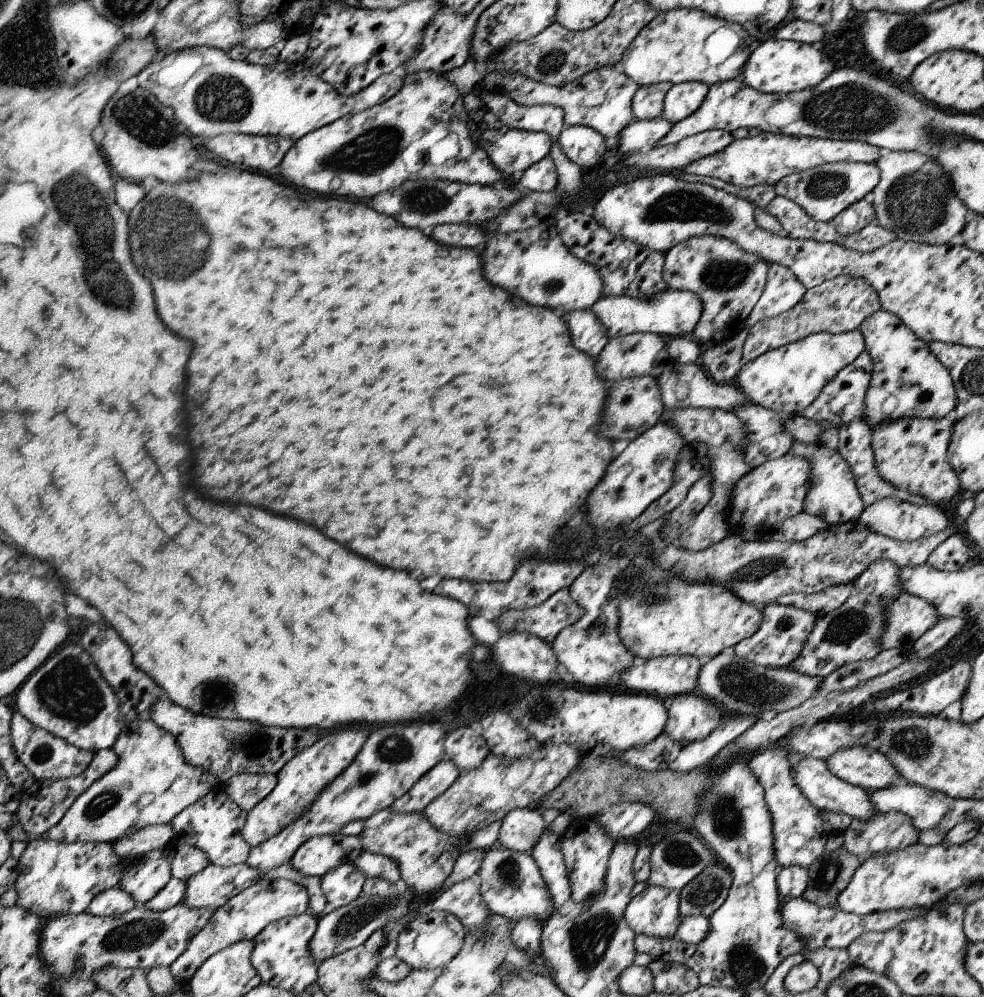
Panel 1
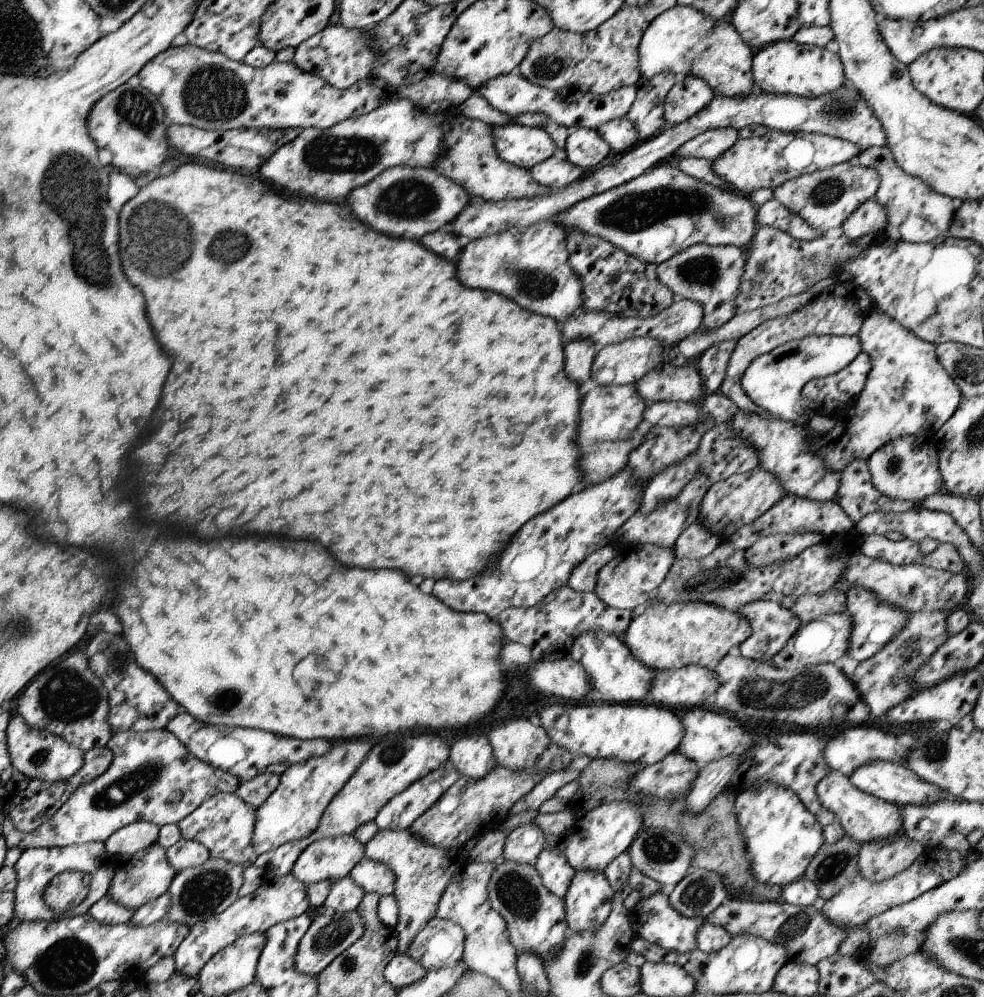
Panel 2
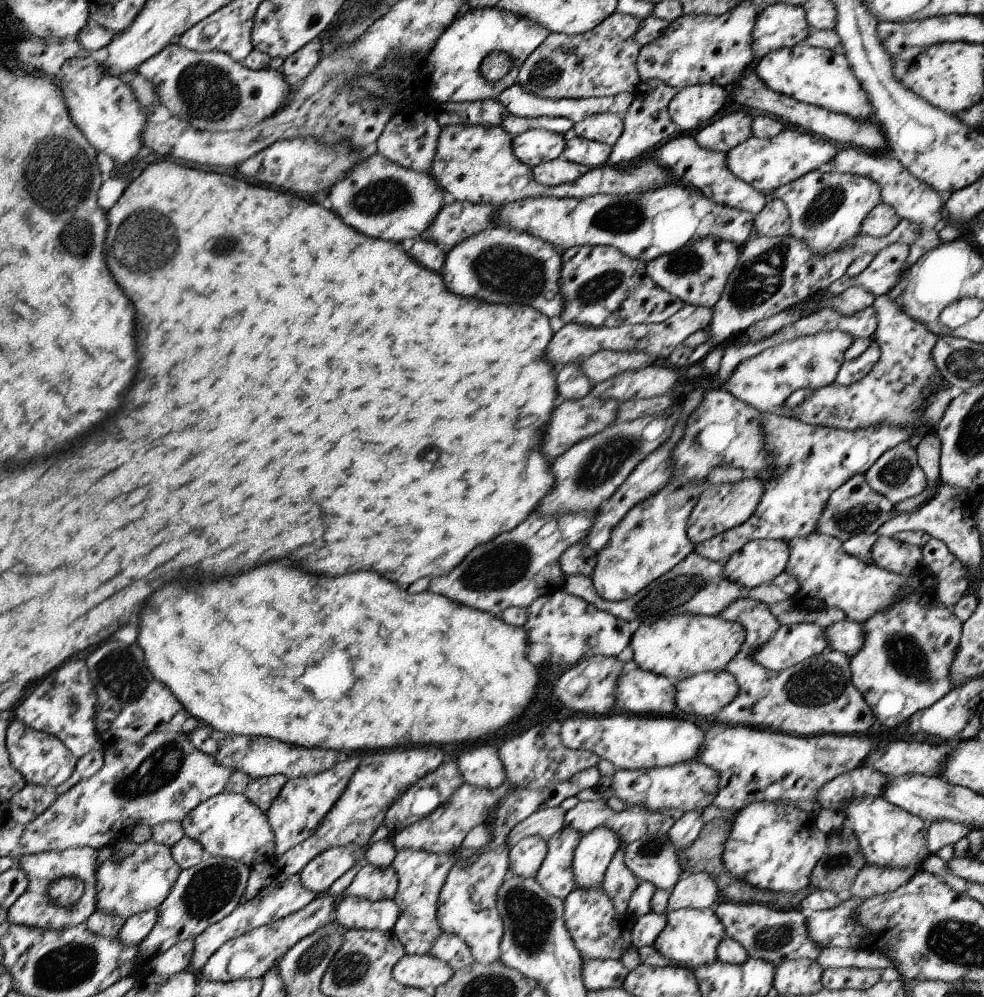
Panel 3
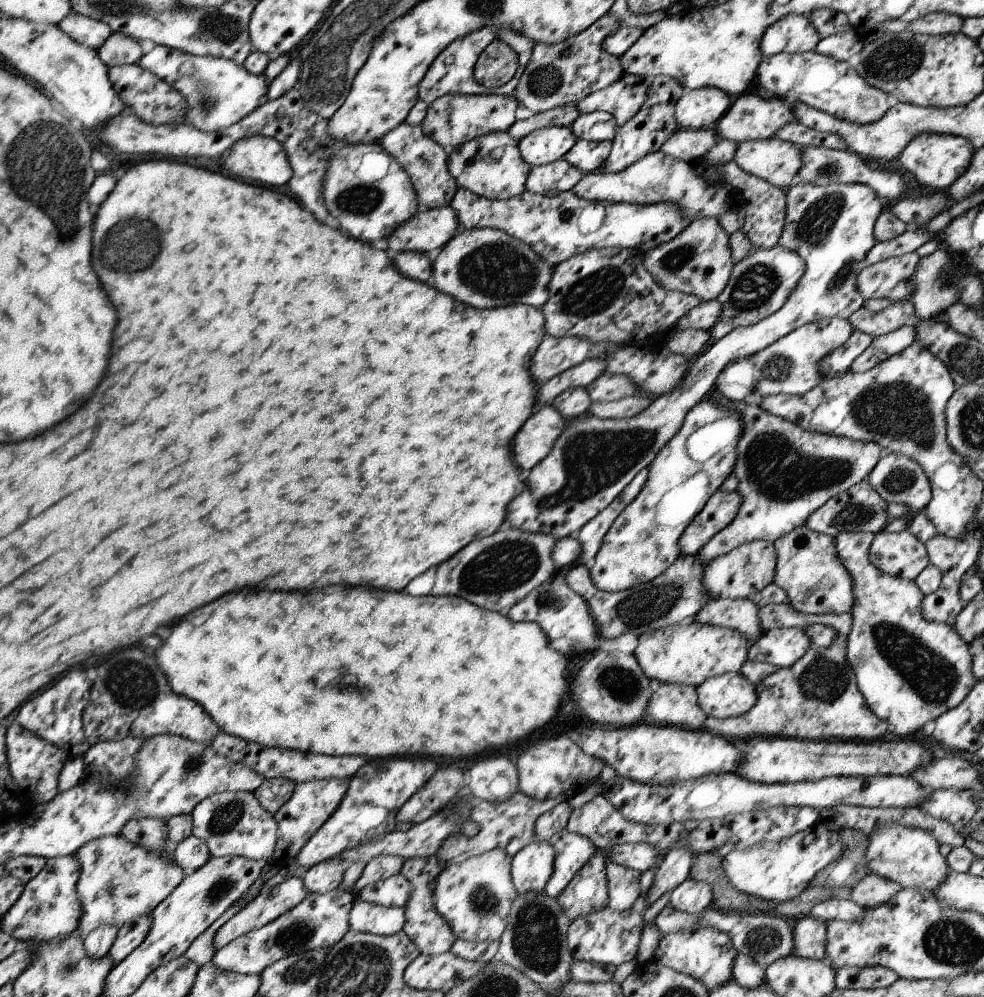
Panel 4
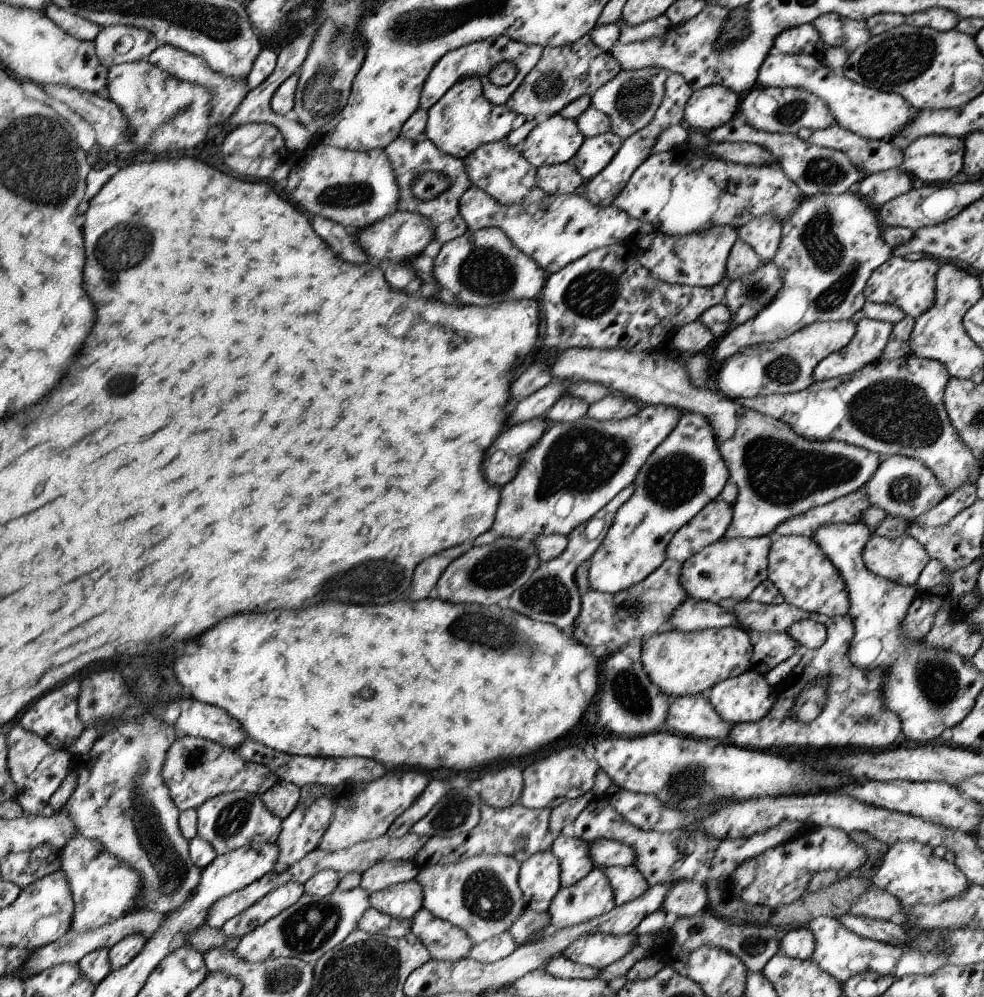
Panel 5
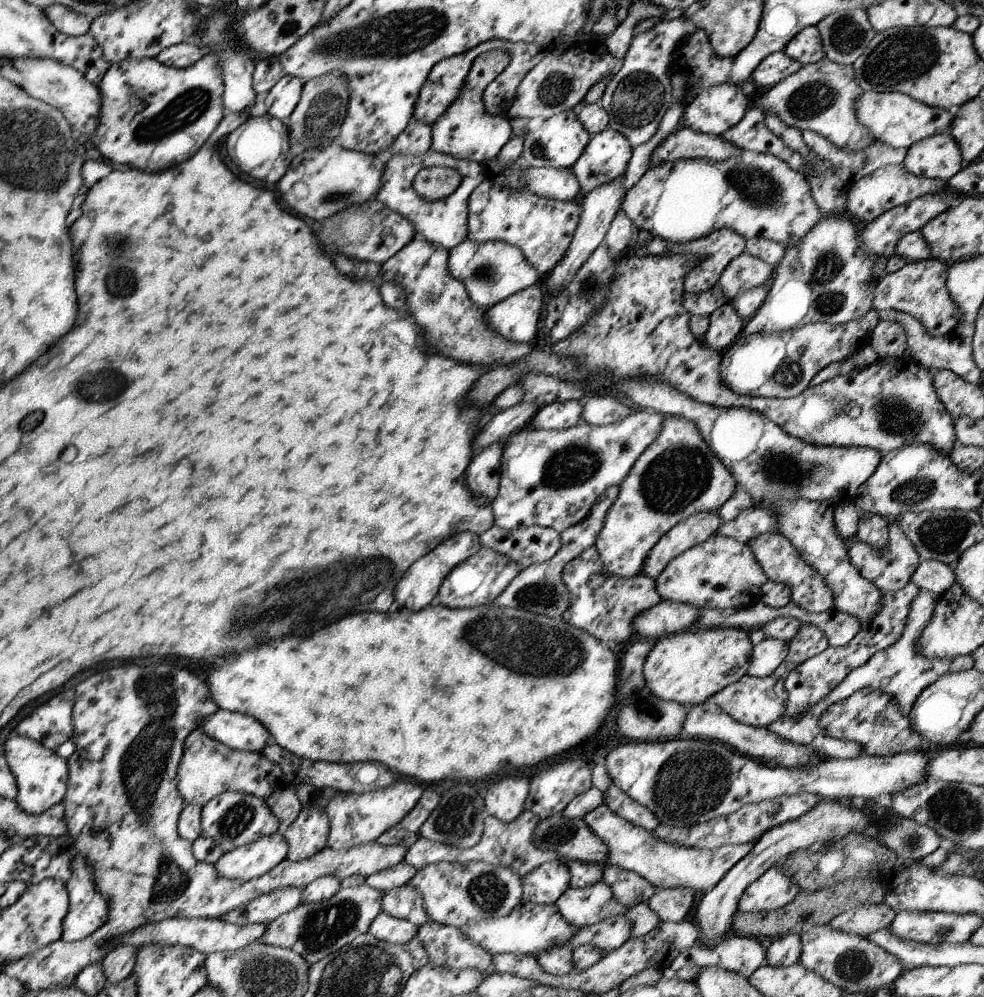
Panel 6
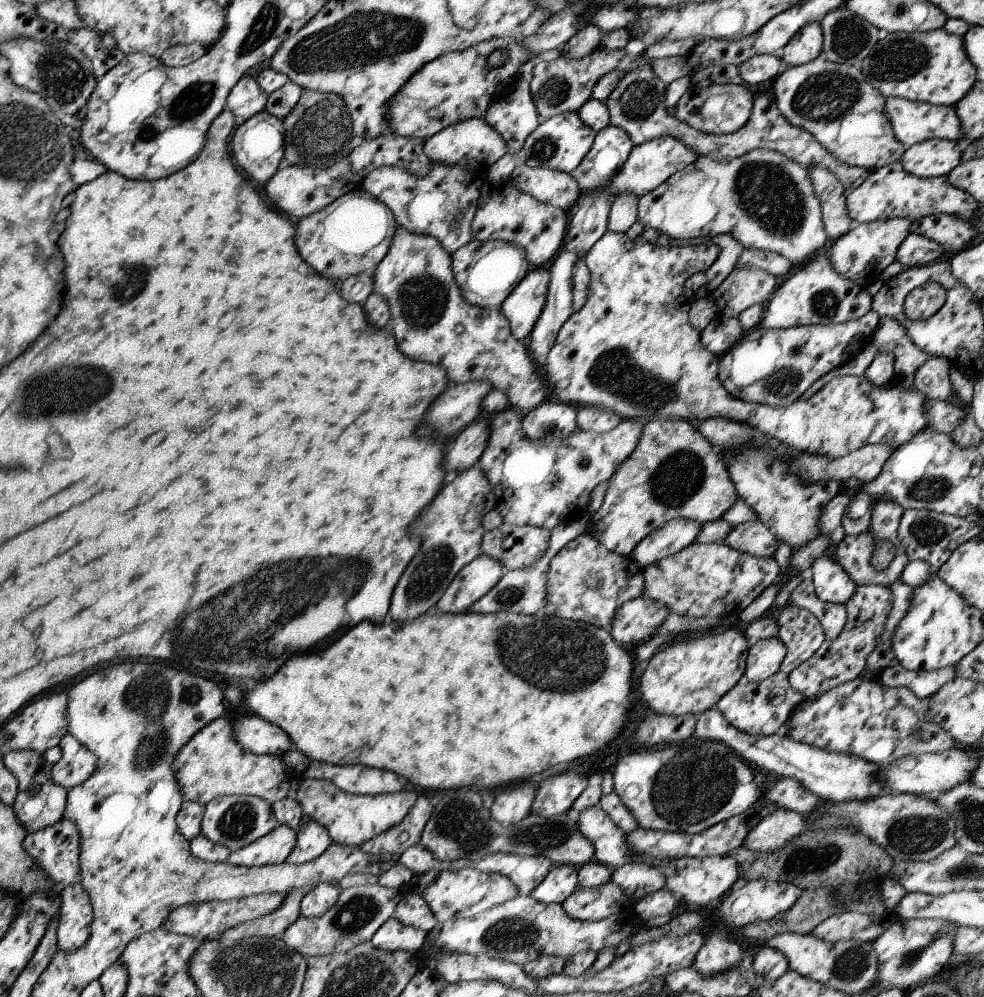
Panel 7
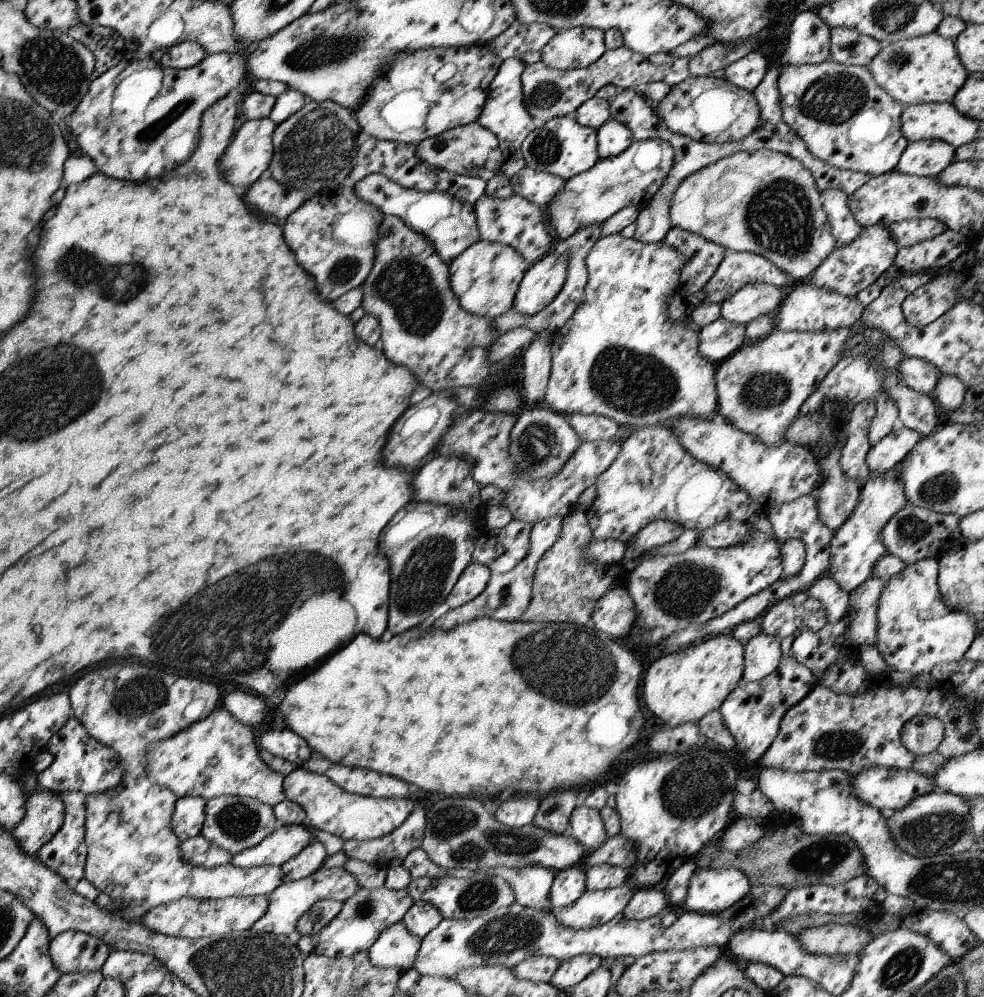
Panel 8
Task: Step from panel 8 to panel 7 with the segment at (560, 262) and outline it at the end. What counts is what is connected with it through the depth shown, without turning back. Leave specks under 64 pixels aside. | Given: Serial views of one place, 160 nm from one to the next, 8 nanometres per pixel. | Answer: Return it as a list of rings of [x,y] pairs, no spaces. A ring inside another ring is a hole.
[[[548,266],[531,269],[515,290],[503,301],[500,311],[509,322],[509,328],[516,340],[529,339],[531,330],[544,309],[548,284]]]

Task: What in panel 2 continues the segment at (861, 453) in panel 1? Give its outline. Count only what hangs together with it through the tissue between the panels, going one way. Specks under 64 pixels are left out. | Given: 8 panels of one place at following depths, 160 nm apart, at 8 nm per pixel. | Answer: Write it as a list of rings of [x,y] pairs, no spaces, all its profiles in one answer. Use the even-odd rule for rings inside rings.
[[[858,459],[850,463],[842,472],[839,487],[836,489],[832,502],[842,507],[842,510],[851,518],[854,527],[866,516],[875,512],[879,513],[901,513],[918,506],[910,501],[899,501],[888,498],[879,493],[873,487],[871,474],[867,460]]]

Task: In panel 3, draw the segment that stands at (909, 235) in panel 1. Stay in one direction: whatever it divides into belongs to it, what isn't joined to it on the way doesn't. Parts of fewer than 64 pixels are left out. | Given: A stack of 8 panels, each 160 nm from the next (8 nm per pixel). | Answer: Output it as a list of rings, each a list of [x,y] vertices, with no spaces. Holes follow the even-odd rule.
[[[840,147],[835,157],[826,164],[825,171],[871,177],[880,187],[882,202],[893,206],[901,219],[915,222],[921,228],[921,236],[909,245],[910,252],[905,264],[905,269],[908,269],[916,264],[926,251],[932,250],[942,243],[938,232],[942,226],[942,207],[944,206],[945,196],[910,174],[889,151],[886,151],[886,156],[884,155],[885,152],[871,153],[856,147]]]

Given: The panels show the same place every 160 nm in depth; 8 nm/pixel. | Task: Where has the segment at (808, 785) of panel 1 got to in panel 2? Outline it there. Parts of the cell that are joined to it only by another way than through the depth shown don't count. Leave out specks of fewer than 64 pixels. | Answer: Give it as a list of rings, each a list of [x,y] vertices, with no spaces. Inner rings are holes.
[[[831,770],[817,786],[819,801],[840,820],[846,835],[857,843],[886,843],[903,834],[903,816],[898,805],[856,788],[842,771]]]

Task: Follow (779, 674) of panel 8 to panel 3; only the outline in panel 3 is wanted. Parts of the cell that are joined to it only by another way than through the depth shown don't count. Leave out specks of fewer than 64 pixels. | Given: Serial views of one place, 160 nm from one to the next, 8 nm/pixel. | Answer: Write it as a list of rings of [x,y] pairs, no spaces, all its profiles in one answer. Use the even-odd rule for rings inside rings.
[[[706,671],[677,682],[676,711],[688,716],[710,719],[716,710],[723,709],[739,693],[733,674]]]

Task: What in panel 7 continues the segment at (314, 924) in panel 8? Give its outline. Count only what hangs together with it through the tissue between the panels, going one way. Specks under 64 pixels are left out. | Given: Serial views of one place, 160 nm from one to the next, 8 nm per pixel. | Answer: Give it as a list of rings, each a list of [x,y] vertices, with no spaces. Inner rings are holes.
[[[321,883],[306,893],[300,902],[301,916],[307,918],[320,917],[328,913],[339,901],[342,889],[334,883]]]

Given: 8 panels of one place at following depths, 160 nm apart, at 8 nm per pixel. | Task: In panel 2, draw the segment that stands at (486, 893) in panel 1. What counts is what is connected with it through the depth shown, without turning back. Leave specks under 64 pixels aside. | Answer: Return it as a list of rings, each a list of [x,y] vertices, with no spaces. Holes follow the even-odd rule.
[[[501,859],[492,873],[487,889],[492,908],[505,920],[516,958],[522,953],[532,953],[544,964],[549,957],[561,953],[568,931],[565,902],[544,886],[535,865]]]

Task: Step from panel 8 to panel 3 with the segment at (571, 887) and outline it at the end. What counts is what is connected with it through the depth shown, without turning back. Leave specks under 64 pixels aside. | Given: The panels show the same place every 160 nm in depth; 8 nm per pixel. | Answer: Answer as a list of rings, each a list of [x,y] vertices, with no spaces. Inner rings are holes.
[[[531,836],[509,849],[509,872],[524,878],[535,878],[547,855],[547,841]]]

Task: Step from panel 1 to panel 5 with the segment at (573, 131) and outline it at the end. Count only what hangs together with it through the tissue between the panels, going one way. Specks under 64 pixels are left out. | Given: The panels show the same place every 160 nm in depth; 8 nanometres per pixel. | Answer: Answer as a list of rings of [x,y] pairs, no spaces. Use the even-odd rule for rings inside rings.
[[[612,131],[585,138],[582,146],[570,161],[576,166],[586,183],[610,164],[622,143],[623,140]]]

